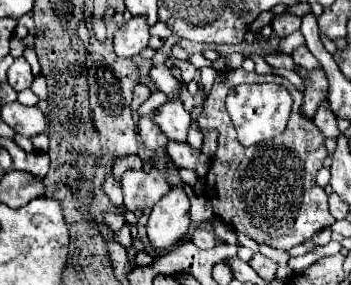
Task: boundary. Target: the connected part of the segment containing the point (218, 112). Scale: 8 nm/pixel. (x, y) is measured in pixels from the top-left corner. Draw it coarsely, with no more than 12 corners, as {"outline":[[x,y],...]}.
{"outline":[[285,82],[285,132],[251,148],[213,84],[197,124],[219,132],[205,194],[219,220],[291,250],[331,226],[315,174],[325,138]]}

